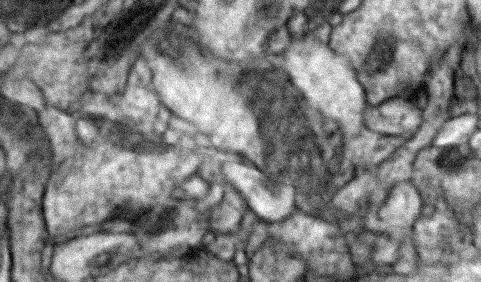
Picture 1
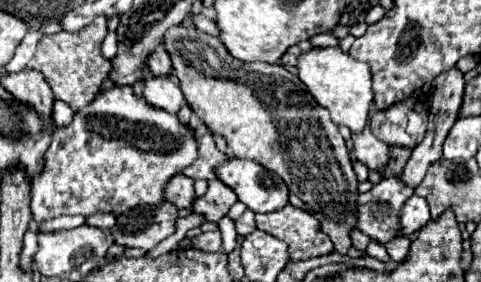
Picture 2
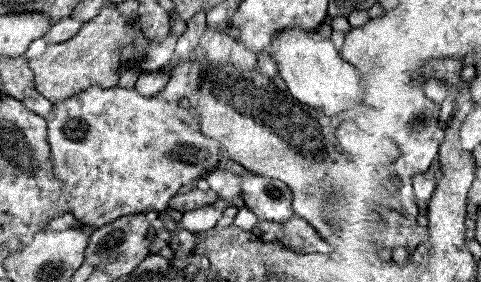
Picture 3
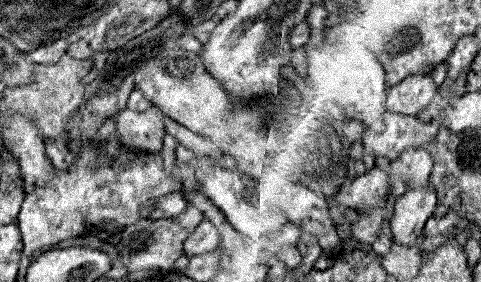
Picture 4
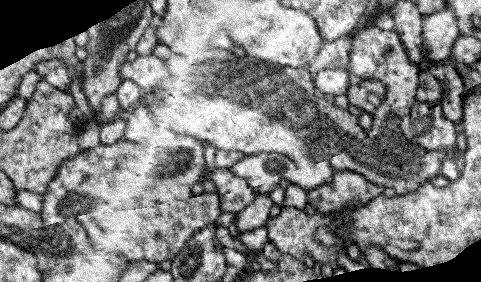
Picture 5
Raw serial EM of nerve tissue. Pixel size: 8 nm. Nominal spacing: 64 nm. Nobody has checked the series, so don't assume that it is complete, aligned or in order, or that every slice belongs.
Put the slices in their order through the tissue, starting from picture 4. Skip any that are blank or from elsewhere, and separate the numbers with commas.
4, 1, 2, 5, 3

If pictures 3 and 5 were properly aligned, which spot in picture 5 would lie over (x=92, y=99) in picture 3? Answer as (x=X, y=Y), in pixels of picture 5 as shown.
(x=68, y=170)

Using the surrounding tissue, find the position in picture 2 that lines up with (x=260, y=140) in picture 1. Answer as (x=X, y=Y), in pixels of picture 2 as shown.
(x=278, y=147)

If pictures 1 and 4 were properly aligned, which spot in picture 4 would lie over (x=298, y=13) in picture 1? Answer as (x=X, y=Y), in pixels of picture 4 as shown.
(x=318, y=6)

